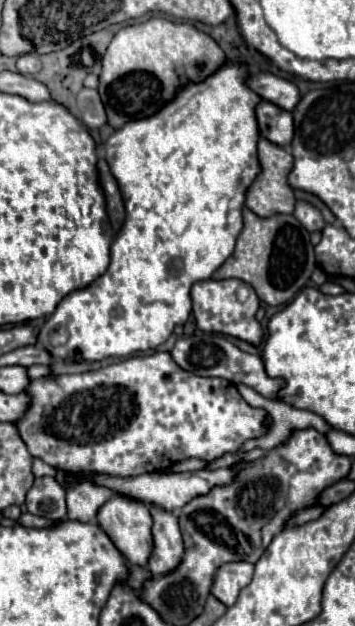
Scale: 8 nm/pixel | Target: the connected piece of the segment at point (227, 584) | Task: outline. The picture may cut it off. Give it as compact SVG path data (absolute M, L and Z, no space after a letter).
M229 562L221 566L215 574L213 596L221 600L225 606L233 606L233 602L237 602L239 598L239 592L251 582L251 578L253 578L253 564Z

